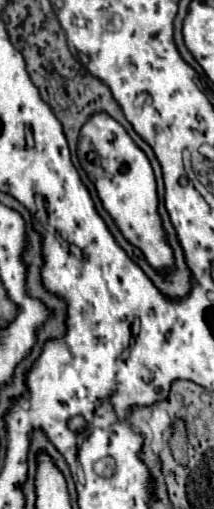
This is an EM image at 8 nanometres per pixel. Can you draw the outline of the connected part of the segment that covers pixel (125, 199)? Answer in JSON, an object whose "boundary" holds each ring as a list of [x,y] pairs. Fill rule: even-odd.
{"boundary":[[[105,112],[91,116],[87,124],[81,128],[81,134],[91,138],[95,146],[95,152],[89,154],[89,160],[97,158],[101,168],[107,172],[105,176],[95,178],[95,188],[105,210],[115,218],[123,236],[133,246],[141,248],[141,252],[153,268],[173,268],[173,252],[165,240],[161,218],[157,214],[157,184],[147,156],[135,146],[125,128]]]}

